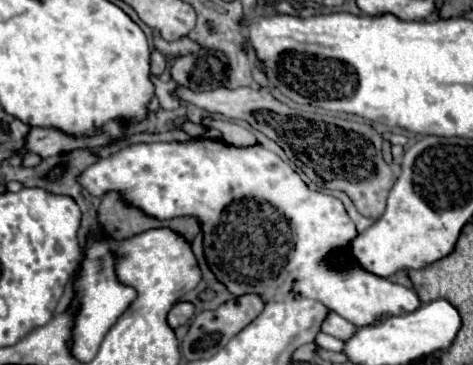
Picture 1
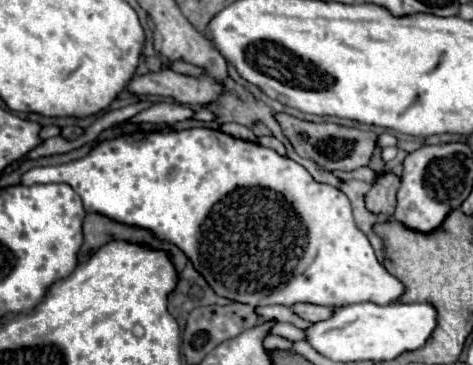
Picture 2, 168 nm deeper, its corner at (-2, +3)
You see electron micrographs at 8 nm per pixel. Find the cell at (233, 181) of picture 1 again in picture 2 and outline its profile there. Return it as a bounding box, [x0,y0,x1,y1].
[22,128,406,308]

